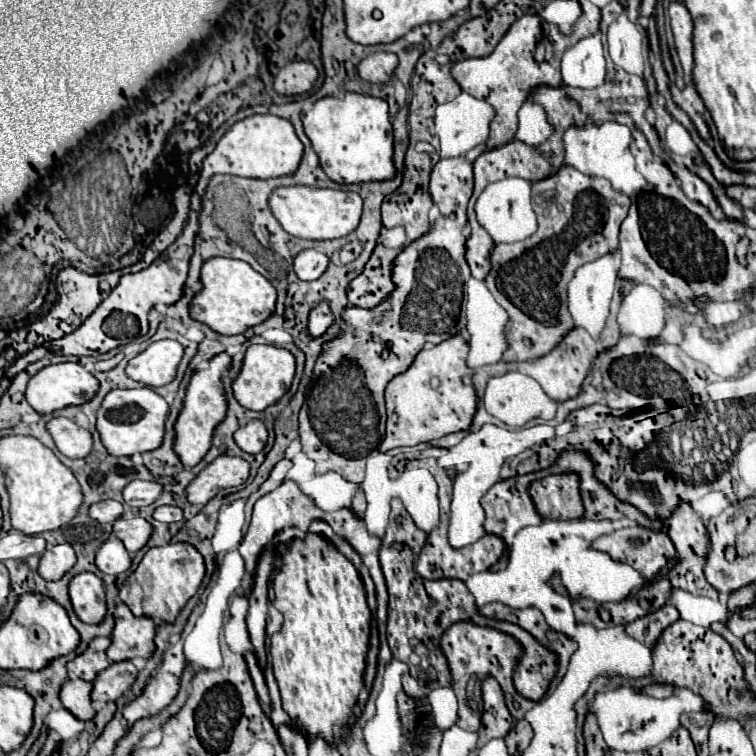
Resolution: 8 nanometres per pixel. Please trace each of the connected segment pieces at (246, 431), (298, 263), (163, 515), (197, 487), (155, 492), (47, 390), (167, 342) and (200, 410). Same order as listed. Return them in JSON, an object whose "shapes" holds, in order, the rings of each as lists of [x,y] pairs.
{"shapes":[[[[253,419],[235,431],[235,443],[247,453],[259,453],[267,443],[267,429],[263,421]]],[[[303,249],[295,261],[293,261],[293,269],[295,275],[303,281],[313,281],[319,279],[325,271],[325,267],[329,265],[329,259],[325,253],[317,251],[317,249]]],[[[161,505],[153,511],[153,519],[163,521],[163,523],[173,523],[173,521],[183,521],[183,511],[179,507],[171,505]]],[[[219,455],[209,463],[185,489],[187,501],[195,505],[205,505],[225,487],[237,487],[249,477],[249,463],[241,457]]],[[[135,479],[123,489],[123,499],[131,507],[145,507],[145,505],[151,505],[161,495],[161,489],[163,487],[155,481]]],[[[53,363],[43,367],[41,371],[37,371],[25,391],[25,397],[29,401],[29,405],[37,411],[37,413],[53,413],[57,409],[69,407],[69,405],[81,405],[87,399],[91,399],[97,391],[97,379],[79,363]]],[[[161,339],[151,343],[137,357],[133,357],[125,367],[125,373],[133,381],[139,381],[143,385],[161,387],[175,377],[181,357],[183,357],[181,343],[173,339]]],[[[219,353],[213,359],[209,359],[207,369],[195,369],[189,379],[183,407],[173,425],[175,429],[173,449],[175,449],[175,455],[181,459],[181,463],[185,465],[185,469],[197,465],[205,457],[205,453],[211,447],[213,427],[225,417],[225,393],[221,391],[221,373],[225,371],[225,367],[229,367],[229,363],[231,363],[231,357],[227,353]]]]}

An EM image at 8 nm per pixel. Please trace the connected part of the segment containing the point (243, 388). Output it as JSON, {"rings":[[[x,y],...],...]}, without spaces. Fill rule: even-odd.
{"rings":[[[249,345],[243,357],[239,375],[233,381],[233,395],[245,407],[253,411],[263,411],[273,405],[289,389],[295,375],[295,357],[281,347],[273,345]]]}

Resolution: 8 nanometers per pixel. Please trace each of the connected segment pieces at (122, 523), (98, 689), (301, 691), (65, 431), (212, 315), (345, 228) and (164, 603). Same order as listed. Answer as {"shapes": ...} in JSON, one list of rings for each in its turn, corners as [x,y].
{"shapes":[[[[141,517],[117,519],[113,523],[113,535],[123,541],[123,545],[125,545],[125,549],[129,553],[139,551],[147,543],[151,531],[153,531],[153,527],[145,519],[141,519]]],[[[131,661],[111,663],[107,669],[103,669],[95,677],[93,689],[91,689],[91,699],[101,701],[101,703],[119,699],[133,685],[135,677],[137,677],[137,669]]],[[[307,533],[305,539],[287,543],[281,557],[281,567],[273,579],[275,599],[273,605],[283,613],[285,621],[279,633],[271,635],[271,663],[281,689],[283,709],[307,733],[309,739],[323,737],[333,743],[333,725],[345,725],[353,703],[363,687],[365,655],[369,647],[371,611],[365,599],[363,581],[353,563],[339,553],[325,537]]],[[[53,417],[47,423],[47,431],[51,433],[57,449],[67,457],[85,457],[93,447],[91,433],[67,417]]],[[[211,257],[203,261],[199,279],[203,283],[203,289],[197,295],[193,295],[189,315],[195,321],[209,325],[215,333],[221,335],[243,333],[247,327],[259,325],[275,311],[277,299],[275,287],[245,261],[229,257]]],[[[291,185],[291,187],[277,187],[269,195],[269,209],[281,227],[291,233],[293,237],[301,239],[335,239],[349,235],[361,217],[363,201],[353,191],[341,189],[325,189],[325,187],[307,187],[307,185]]],[[[167,543],[163,547],[151,547],[137,569],[123,581],[119,599],[137,617],[151,617],[157,621],[175,621],[183,605],[193,597],[203,581],[205,565],[197,549],[189,543]]]]}

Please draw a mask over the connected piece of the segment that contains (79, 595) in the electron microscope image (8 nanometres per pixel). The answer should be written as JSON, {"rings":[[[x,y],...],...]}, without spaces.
{"rings":[[[79,573],[69,581],[69,597],[75,615],[83,623],[101,623],[107,611],[105,587],[95,573]]]}

